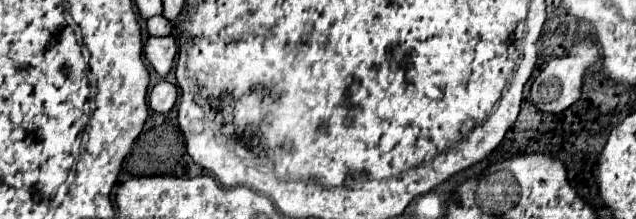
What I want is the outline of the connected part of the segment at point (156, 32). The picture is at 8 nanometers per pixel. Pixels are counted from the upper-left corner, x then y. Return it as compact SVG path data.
M153 16L147 20L147 34L149 36L169 36L171 34L171 22L161 18L161 16Z

